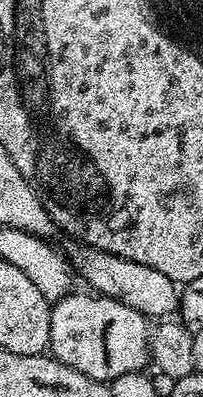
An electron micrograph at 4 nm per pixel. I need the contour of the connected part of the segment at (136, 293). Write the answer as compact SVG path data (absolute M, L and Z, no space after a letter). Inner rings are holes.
M79 244L78 249L69 250L68 260L73 272L78 273L91 285L89 288L95 294L111 297L136 311L140 311L147 319L166 319L170 313L179 308L180 293L176 288L176 282L168 279L156 271L156 267L148 267L144 263L136 263L132 259L124 259L120 255L112 255L108 251L91 249L89 245Z

